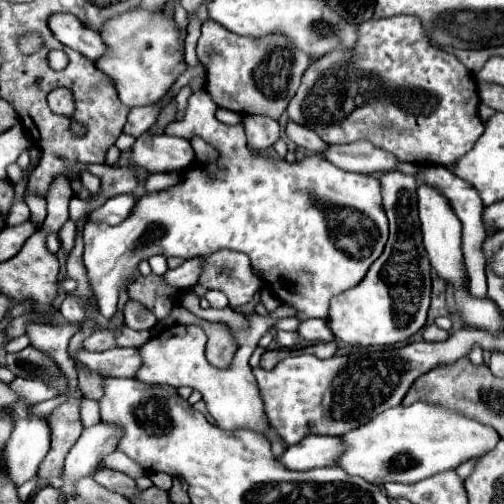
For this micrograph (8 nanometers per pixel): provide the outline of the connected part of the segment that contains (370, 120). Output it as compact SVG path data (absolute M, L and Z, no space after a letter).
M399 15L361 23L359 41L353 51L331 51L313 61L303 75L299 91L289 101L287 113L291 121L313 129L329 145L367 139L373 145L395 153L399 161L415 165L451 165L461 159L483 133L477 107L479 95L473 73L455 55L429 45L421 19Z

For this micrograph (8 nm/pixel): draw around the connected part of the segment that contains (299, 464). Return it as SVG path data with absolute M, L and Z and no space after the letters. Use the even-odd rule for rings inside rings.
M309 435L297 445L287 447L287 451L283 453L283 457L279 457L279 461L287 469L309 471L317 467L335 465L341 451L345 451L345 443L341 443L341 437Z

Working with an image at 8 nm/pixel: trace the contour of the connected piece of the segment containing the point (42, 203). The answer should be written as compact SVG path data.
M28 195L25 202L30 209L32 222L41 226L47 215L46 200L36 195Z

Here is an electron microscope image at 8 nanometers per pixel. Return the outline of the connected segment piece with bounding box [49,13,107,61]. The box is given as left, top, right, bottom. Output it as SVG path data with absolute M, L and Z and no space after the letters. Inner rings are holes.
M57 13L49 19L49 29L53 35L67 47L83 53L91 61L101 59L101 53L105 53L105 43L101 41L101 35L89 27L85 27L75 15L69 13Z

